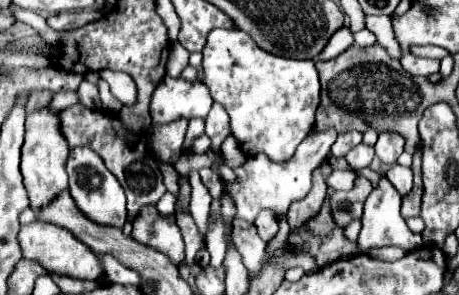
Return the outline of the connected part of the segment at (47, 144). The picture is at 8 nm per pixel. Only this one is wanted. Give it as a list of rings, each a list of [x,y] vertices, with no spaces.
[[[43,105],[27,115],[25,143],[21,149],[21,173],[31,201],[31,209],[39,209],[47,205],[51,199],[57,197],[59,191],[67,189],[65,163],[71,149],[69,149],[69,143],[65,143],[65,137],[61,135],[59,113],[61,111],[53,111],[49,105]]]

